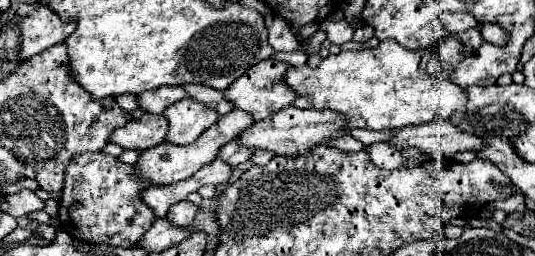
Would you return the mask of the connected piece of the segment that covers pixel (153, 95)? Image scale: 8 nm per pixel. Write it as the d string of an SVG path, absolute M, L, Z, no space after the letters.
M161 86L157 90L141 92L139 106L151 114L163 114L163 110L179 100L187 98L187 92L181 86Z

